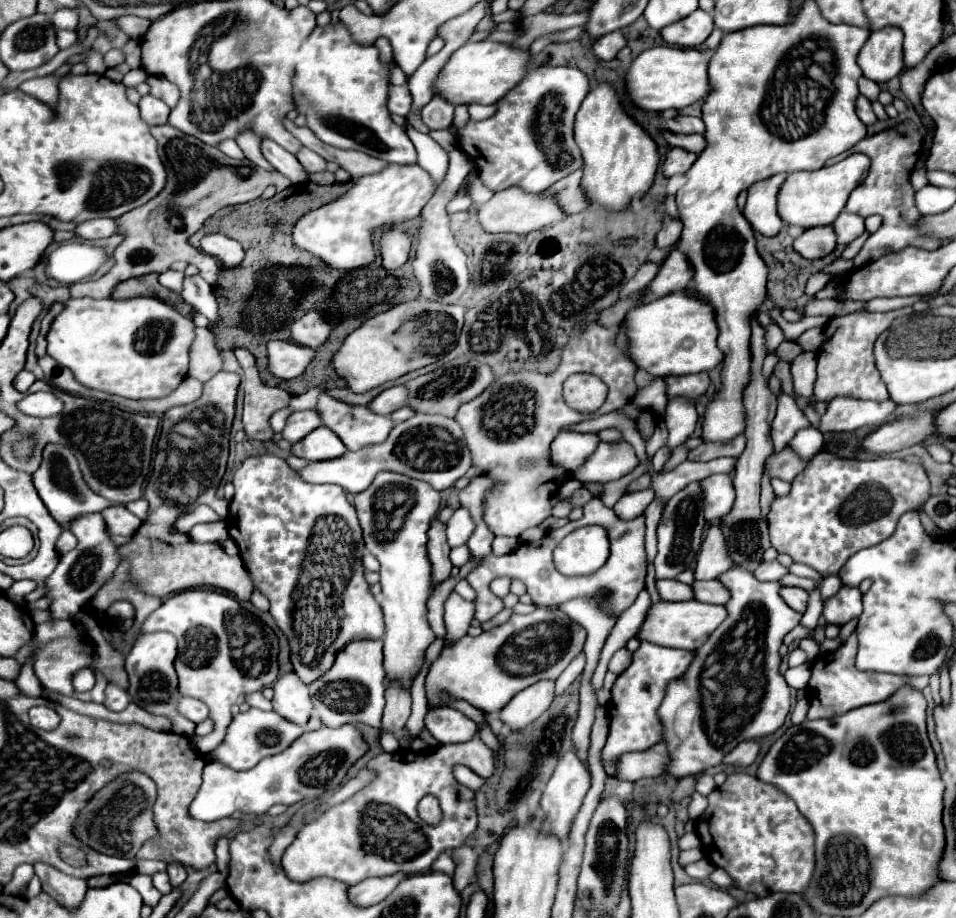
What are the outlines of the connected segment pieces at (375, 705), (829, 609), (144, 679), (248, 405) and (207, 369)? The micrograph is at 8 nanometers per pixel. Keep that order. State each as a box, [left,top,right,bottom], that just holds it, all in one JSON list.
[[310,640,386,728],[824,586,862,624],[126,632,196,736],[234,348,290,440],[188,328,222,382]]

